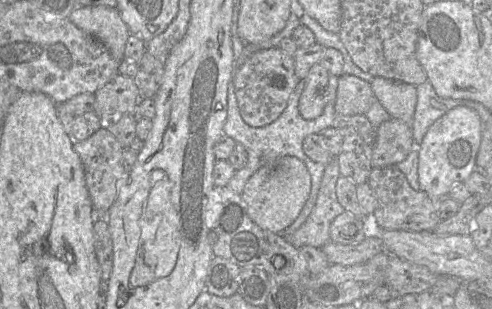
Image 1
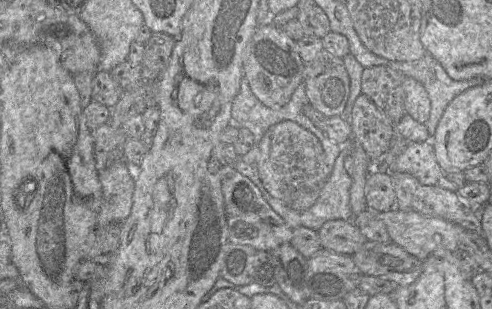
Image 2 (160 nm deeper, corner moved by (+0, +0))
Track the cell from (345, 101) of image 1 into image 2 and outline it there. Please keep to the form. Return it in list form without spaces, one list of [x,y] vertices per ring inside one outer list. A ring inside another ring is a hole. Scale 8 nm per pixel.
[[[388,66],[364,68],[361,77],[361,93],[366,95],[393,123],[404,115],[405,93],[403,82],[406,75]]]

